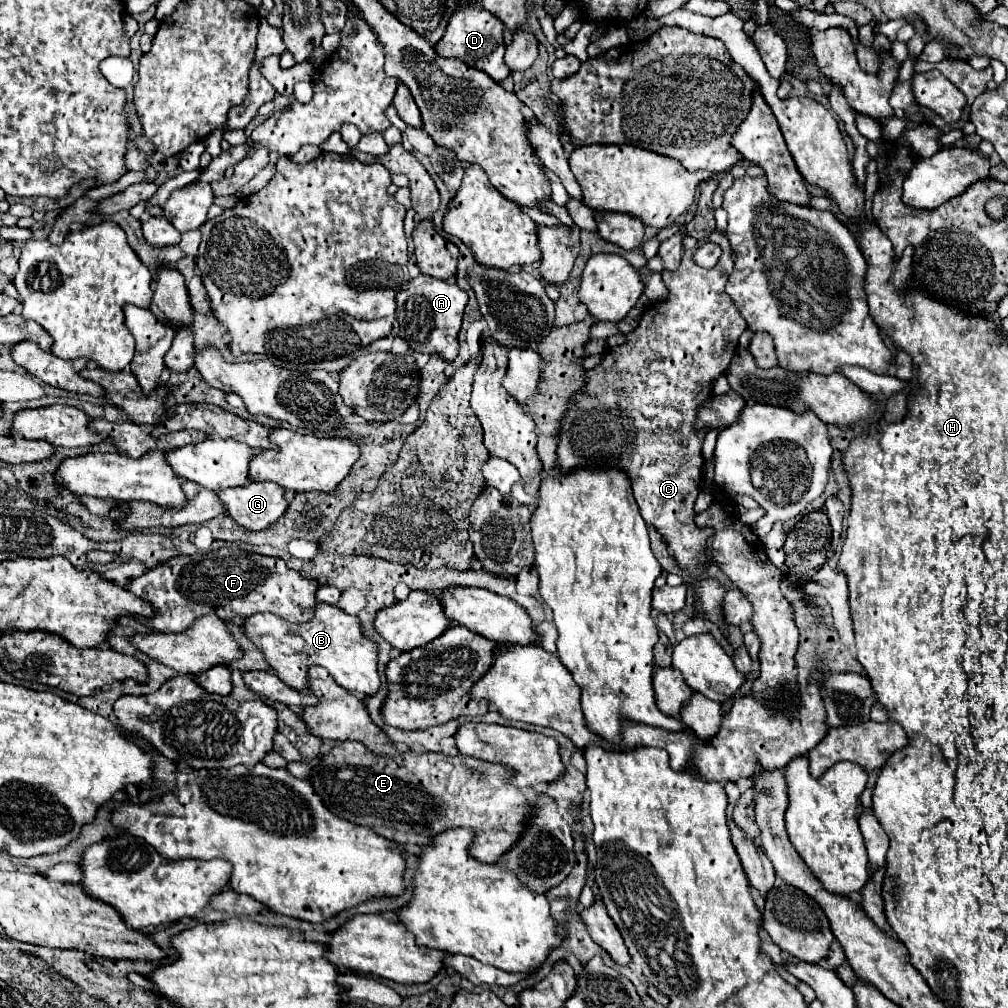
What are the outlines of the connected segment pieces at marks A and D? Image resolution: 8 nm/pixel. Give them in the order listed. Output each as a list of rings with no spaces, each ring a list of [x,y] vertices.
[[[417,275],[397,293],[397,321],[399,335],[409,343],[413,351],[427,355],[439,355],[447,361],[453,361],[459,353],[457,333],[461,329],[463,309],[467,305],[467,293],[455,283],[441,281],[429,275]]]
[[[471,3],[471,5],[463,5],[459,11],[453,13],[453,17],[449,19],[447,31],[443,35],[443,39],[437,43],[437,53],[441,57],[455,57],[461,59],[481,71],[485,71],[487,75],[491,75],[497,83],[501,83],[503,79],[509,77],[509,67],[503,61],[503,53],[505,53],[505,45],[503,45],[503,23],[491,15],[489,11],[485,11],[479,3]]]

